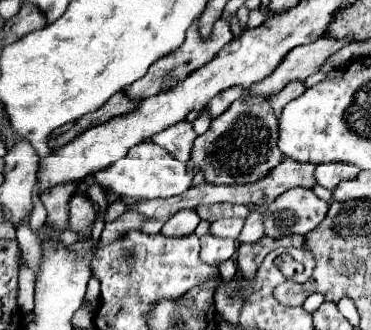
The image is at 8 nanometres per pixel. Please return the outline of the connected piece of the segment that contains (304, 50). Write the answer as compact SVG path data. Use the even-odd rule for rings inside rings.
M320 37L318 41L310 43L310 45L302 45L302 47L294 47L278 65L278 69L266 77L264 81L260 81L258 85L250 87L250 93L256 95L274 95L278 93L288 81L294 79L306 79L310 75L314 75L316 71L320 71L320 67L326 63L326 59L336 53L338 49L342 49L344 45L348 45L348 41L334 41L332 37Z

